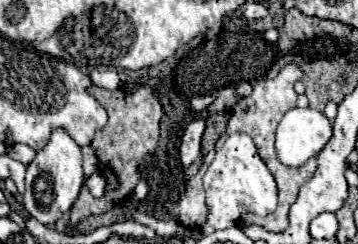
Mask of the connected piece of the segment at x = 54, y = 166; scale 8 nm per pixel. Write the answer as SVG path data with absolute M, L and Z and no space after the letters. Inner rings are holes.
M54 131L54 135L50 135L50 143L38 151L36 159L28 165L24 207L42 225L52 225L74 205L82 183L84 173L80 147L74 143L74 139L70 139L70 135L66 135L66 131Z

